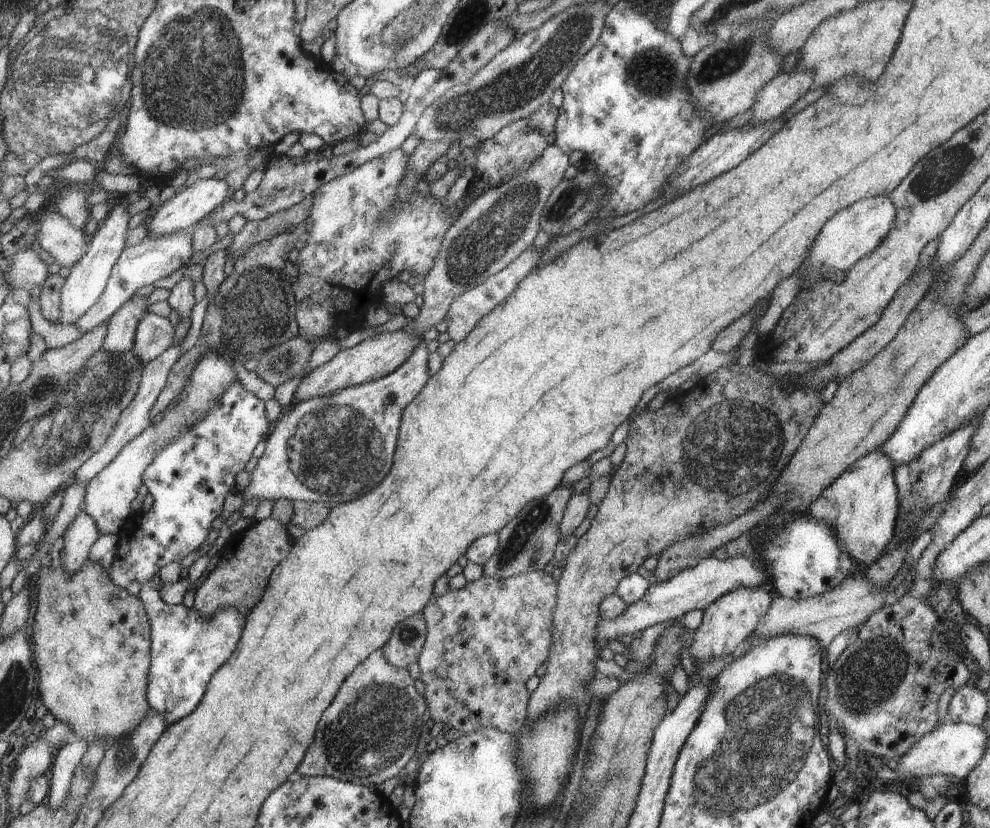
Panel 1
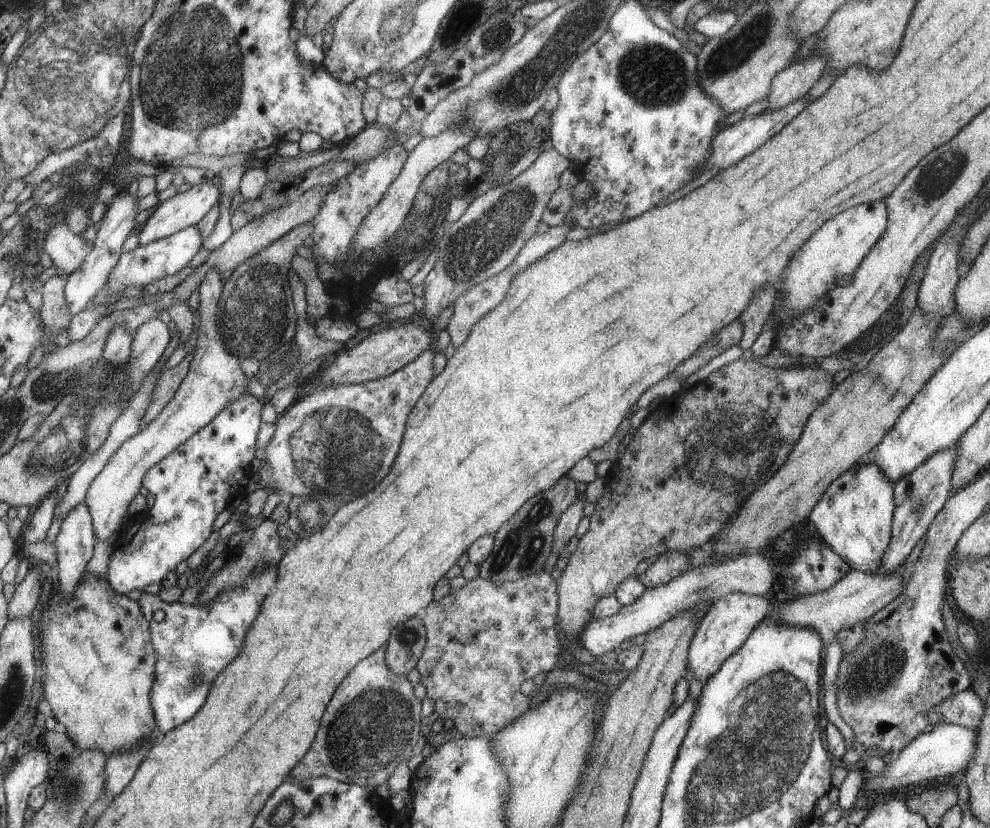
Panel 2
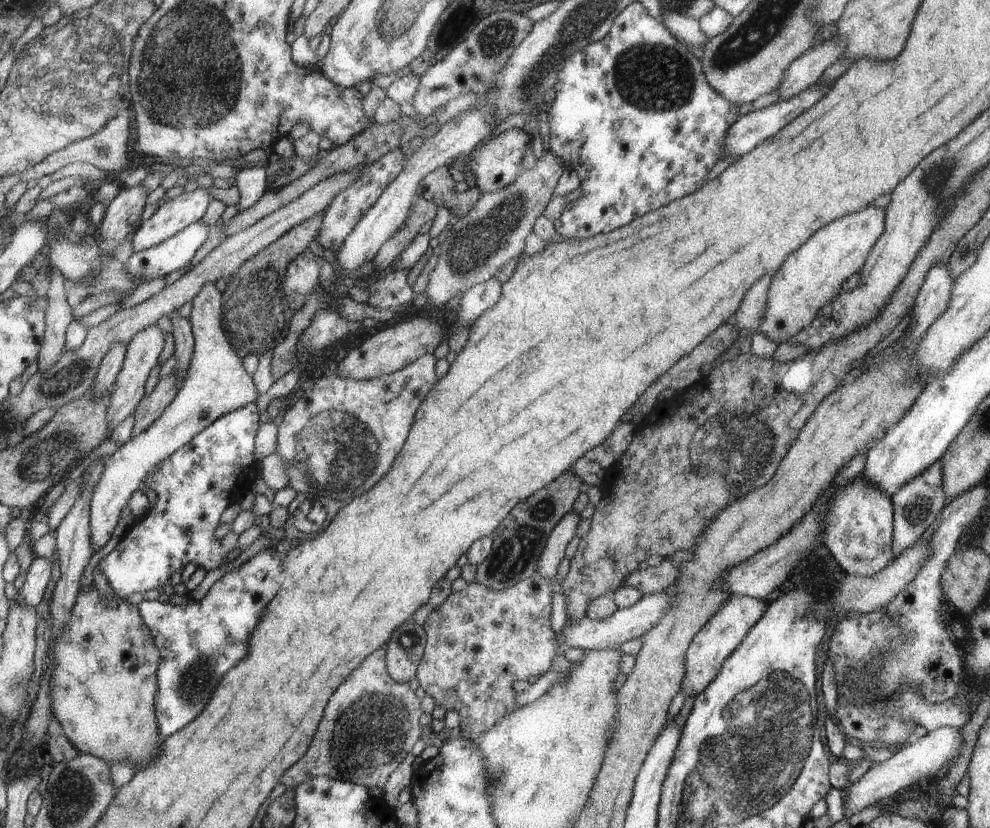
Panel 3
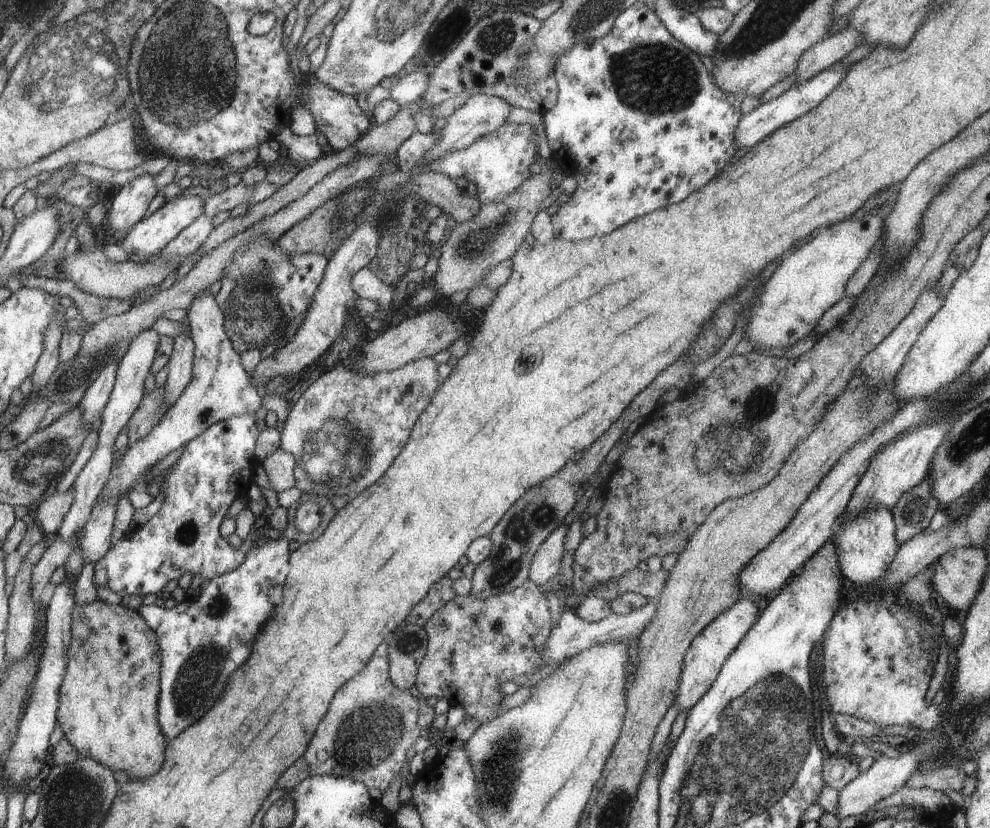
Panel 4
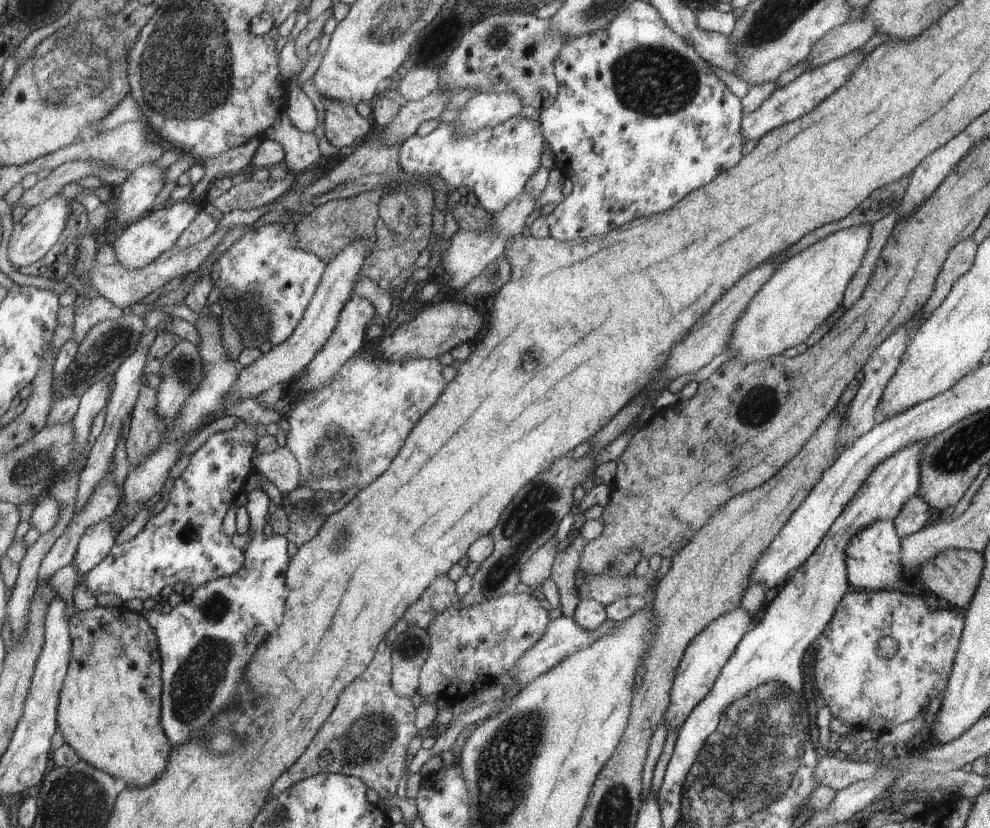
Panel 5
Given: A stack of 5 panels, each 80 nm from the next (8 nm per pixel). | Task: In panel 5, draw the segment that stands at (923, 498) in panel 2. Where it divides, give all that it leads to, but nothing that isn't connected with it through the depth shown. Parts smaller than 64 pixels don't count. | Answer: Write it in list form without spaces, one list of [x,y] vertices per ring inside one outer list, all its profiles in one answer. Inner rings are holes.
[[[918,494],[912,496],[899,515],[893,520],[895,528],[901,538],[914,534],[930,524],[935,517],[933,510],[920,498]]]

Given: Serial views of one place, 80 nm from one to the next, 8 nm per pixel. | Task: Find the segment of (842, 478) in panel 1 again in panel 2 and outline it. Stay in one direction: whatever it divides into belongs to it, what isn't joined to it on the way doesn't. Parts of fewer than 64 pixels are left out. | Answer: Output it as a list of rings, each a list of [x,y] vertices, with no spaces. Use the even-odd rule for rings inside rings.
[[[864,461],[850,467],[828,487],[808,520],[816,526],[824,542],[850,565],[852,571],[876,574],[894,534],[896,500],[894,486],[886,473],[878,465]]]

